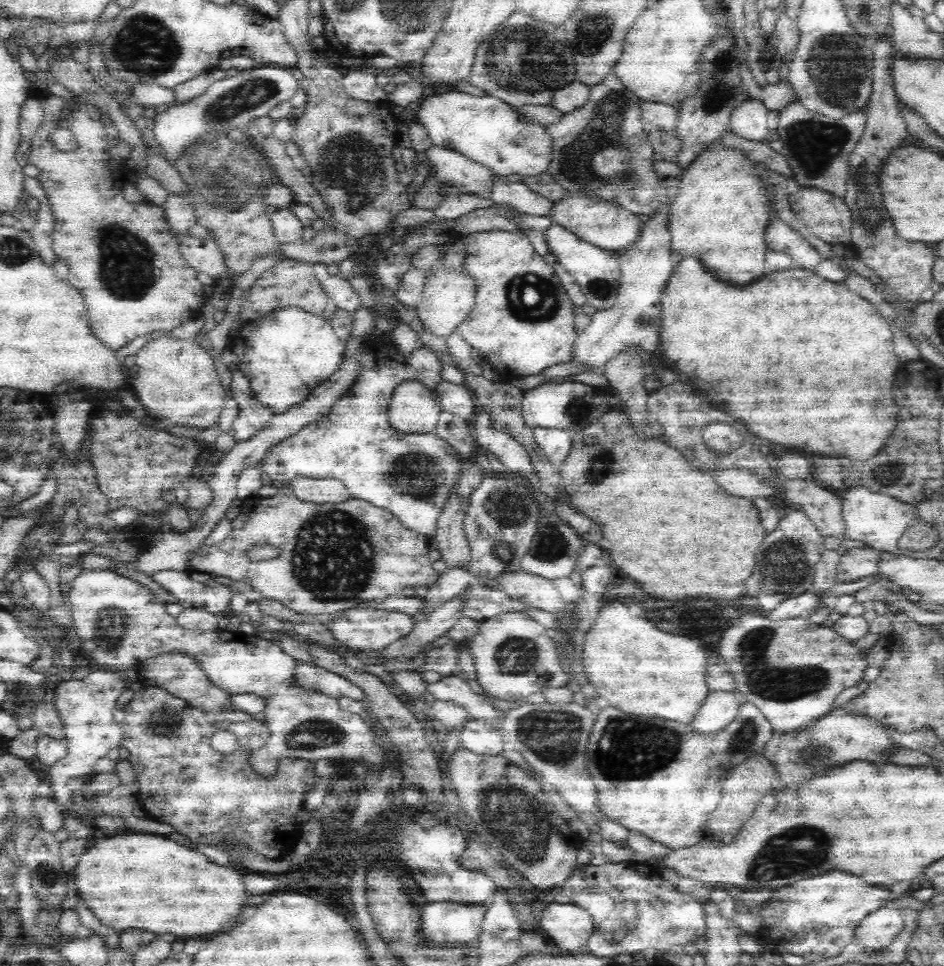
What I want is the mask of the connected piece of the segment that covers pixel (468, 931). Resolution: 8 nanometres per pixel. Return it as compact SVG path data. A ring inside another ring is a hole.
M442 903L430 904L423 908L418 919L418 928L415 930L417 946L421 950L454 950L478 939L485 916L485 907L461 906L461 904Z

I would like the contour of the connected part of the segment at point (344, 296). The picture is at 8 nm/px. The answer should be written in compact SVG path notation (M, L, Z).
M313 263L313 273L322 285L327 297L336 307L344 308L350 312L355 312L357 306L362 303L358 294L352 289L350 283L342 280L335 272L334 268L326 263Z

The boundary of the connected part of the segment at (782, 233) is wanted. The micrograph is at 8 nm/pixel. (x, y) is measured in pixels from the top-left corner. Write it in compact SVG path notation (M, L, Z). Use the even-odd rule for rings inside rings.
M774 218L770 222L769 234L770 249L778 252L786 252L794 260L794 264L802 265L807 269L816 269L816 266L824 262L834 262L832 256L822 256L820 250L806 240L800 232L792 230L789 225L779 218Z

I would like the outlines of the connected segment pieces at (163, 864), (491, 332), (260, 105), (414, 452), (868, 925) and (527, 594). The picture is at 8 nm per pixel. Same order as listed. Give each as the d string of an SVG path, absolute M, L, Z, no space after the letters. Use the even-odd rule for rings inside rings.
M143 832L116 834L101 839L91 844L80 859L76 859L76 867L71 872L78 904L86 906L86 910L90 910L102 926L116 932L124 932L130 928L174 936L202 936L222 932L222 928L226 928L226 924L234 920L244 902L240 876L232 868L208 862L208 858L194 850Z
M496 230L466 236L467 254L464 259L466 269L476 277L476 302L468 316L457 326L464 340L475 349L480 358L502 379L502 374L510 377L524 377L541 374L555 364L574 359L576 340L580 329L576 327L576 306L572 303L568 290L554 271L552 259L542 257L522 233Z
M255 66L252 69L239 71L230 78L225 77L215 81L206 92L190 103L174 104L166 112L158 114L155 127L156 139L164 149L164 157L171 163L188 143L193 143L198 136L202 136L208 130L240 128L246 131L254 118L269 116L276 104L291 101L298 88L299 81L290 68Z
M390 339L366 346L366 356L362 360L362 374L358 376L358 381L350 388L350 391L344 393L333 404L330 414L322 420L312 421L300 427L298 432L290 433L282 440L276 441L265 452L265 457L261 461L262 473L256 467L243 470L237 482L237 498L241 501L257 496L258 490L263 486L262 474L266 474L277 487L288 484L297 476L336 479L346 485L350 496L366 500L372 506L390 512L404 528L428 538L435 536L439 514L448 496L449 484L460 473L458 470L462 469L457 454L450 444L434 432L419 436L396 432L388 422L386 409L391 392L402 380L417 380L428 389L434 389L438 382L442 382L438 373L441 367L442 362L425 347L412 352L410 356L405 356L397 351Z
M880 906L869 912L856 927L855 934L864 949L888 946L904 926L904 915L900 907Z
M520 568L498 572L493 579L499 589L533 608L540 608L548 613L562 612L560 596L547 578L530 575Z

